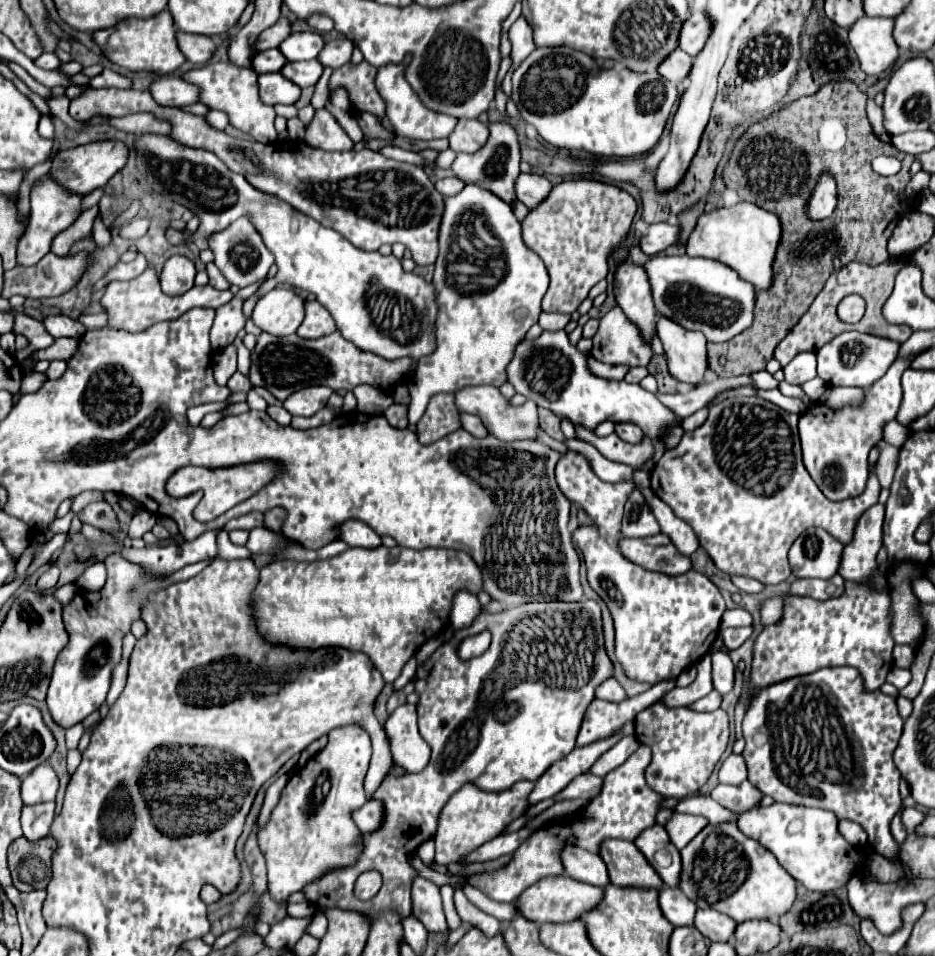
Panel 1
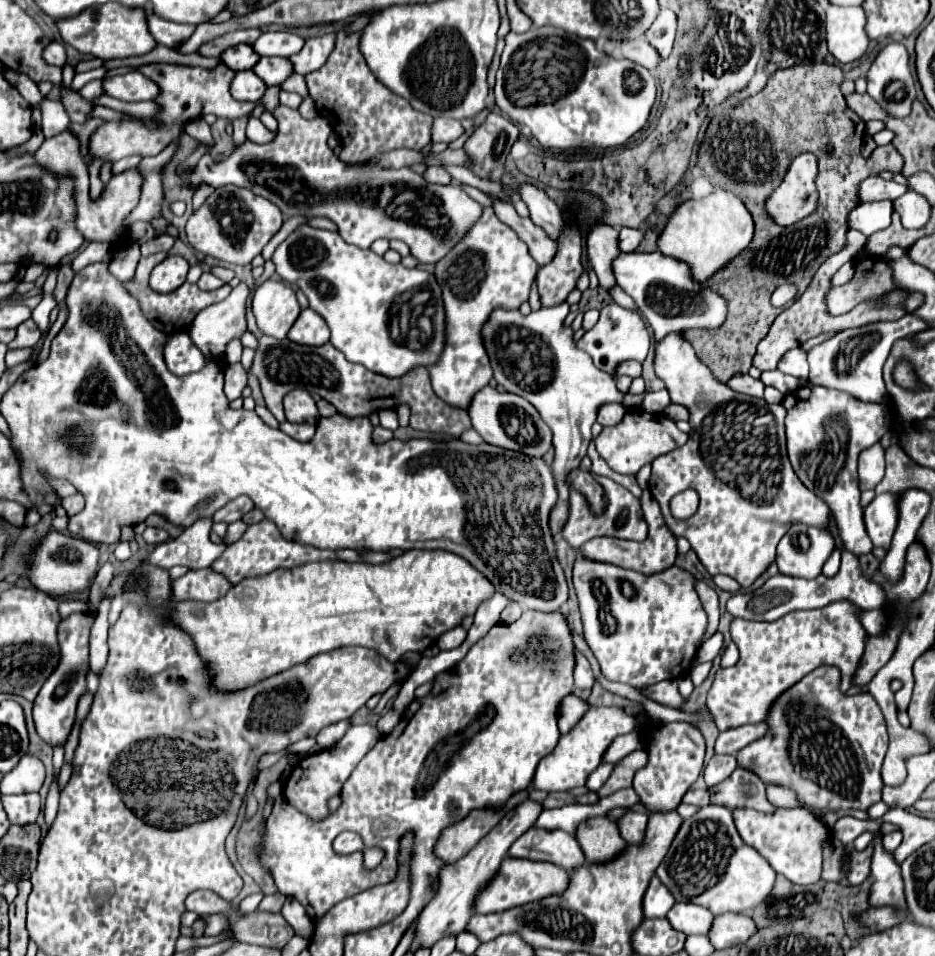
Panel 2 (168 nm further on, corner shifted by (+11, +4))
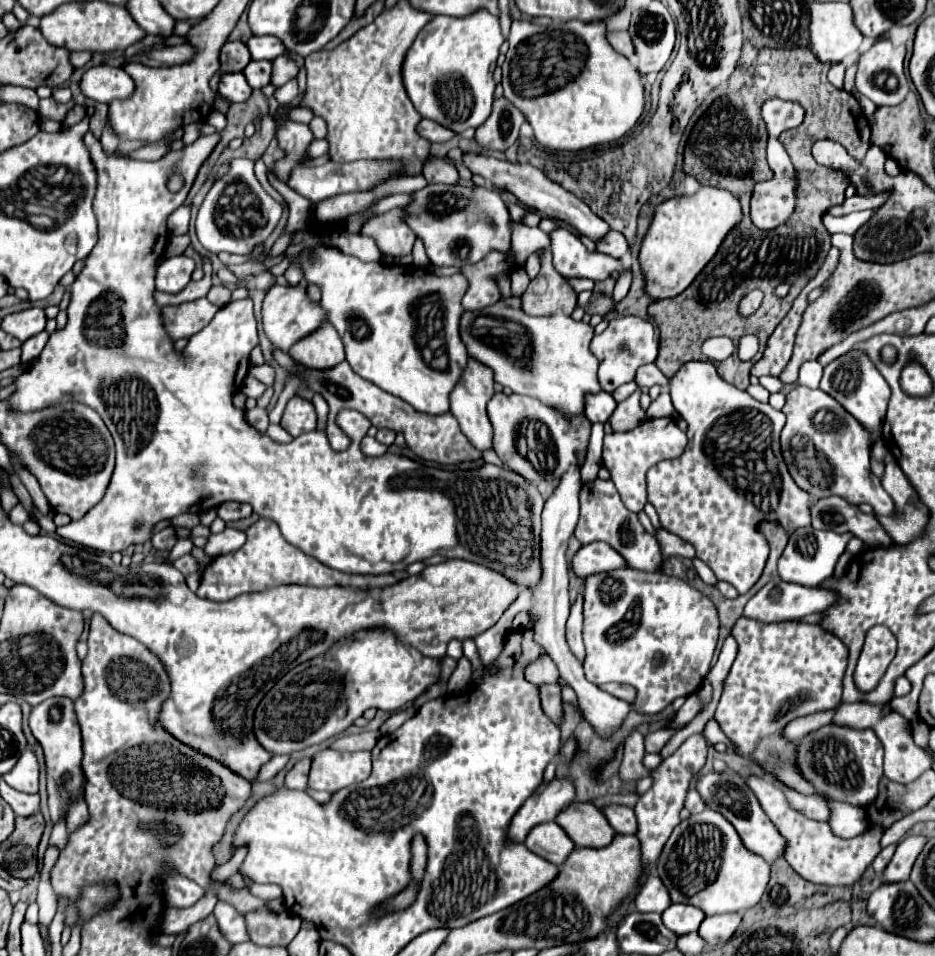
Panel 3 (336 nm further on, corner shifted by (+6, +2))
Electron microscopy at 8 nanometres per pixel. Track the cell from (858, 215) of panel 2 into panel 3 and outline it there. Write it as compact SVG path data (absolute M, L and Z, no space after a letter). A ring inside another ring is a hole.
M867 209L867 211L855 211L855 213L849 213L849 215L843 215L843 217L833 217L833 215L825 215L825 227L827 231L831 233L847 233L847 235L855 235L861 225L869 223L869 219L875 215L873 209Z

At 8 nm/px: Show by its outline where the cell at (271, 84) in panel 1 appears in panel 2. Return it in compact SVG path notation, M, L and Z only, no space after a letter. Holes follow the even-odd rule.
M238 71L230 83L230 93L234 99L238 101L252 101L256 103L266 91L264 81L260 81L260 77L256 77L256 73L248 71Z

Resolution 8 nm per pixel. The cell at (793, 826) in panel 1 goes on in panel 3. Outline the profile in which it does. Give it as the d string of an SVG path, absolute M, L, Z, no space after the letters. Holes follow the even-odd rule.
M725 771L725 773L709 773L709 775L703 775L699 777L697 781L697 791L701 793L703 801L707 803L709 809L713 811L719 811L739 833L741 841L745 843L745 847L757 855L761 855L767 863L773 863L773 859L777 857L783 857L785 853L785 837L781 833L777 833L777 827L769 821L769 817L765 815L765 811L761 809L757 797L753 795L753 791L745 785L745 781L731 773L731 771Z

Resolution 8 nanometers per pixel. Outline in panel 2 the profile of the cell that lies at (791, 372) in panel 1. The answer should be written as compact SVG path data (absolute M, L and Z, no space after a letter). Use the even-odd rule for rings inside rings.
M800 347L788 351L788 353L782 357L778 369L780 369L782 373L794 375L794 377L798 377L798 379L808 379L808 359L806 359L806 351L800 349Z

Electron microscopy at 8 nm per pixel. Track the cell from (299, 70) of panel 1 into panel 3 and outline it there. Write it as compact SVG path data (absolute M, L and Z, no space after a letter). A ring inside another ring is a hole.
M251 61L245 69L243 75L247 77L247 83L253 89L263 89L265 85L269 85L269 77L271 77L271 61Z

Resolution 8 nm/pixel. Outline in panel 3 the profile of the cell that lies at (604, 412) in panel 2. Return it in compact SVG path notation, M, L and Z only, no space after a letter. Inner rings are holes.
M605 391L587 395L585 399L585 415L591 423L607 423L615 407L617 407L615 399L611 397L611 393L605 393Z

